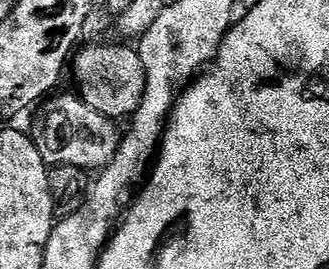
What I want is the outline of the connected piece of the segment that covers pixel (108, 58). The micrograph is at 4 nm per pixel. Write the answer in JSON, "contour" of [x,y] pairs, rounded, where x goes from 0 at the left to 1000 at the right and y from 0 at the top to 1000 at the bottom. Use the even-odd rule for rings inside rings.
{"contour":[[[264,164],[216,223],[216,283],[222,268],[234,294],[231,353],[325,439],[359,454],[401,439],[410,409],[422,409],[422,379],[435,379],[441,331],[441,264],[413,175],[392,167],[389,178],[380,164]]]}

